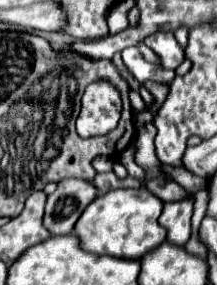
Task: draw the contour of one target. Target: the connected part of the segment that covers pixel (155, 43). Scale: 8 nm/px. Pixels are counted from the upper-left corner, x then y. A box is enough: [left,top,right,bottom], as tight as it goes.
[144,31,184,69]

